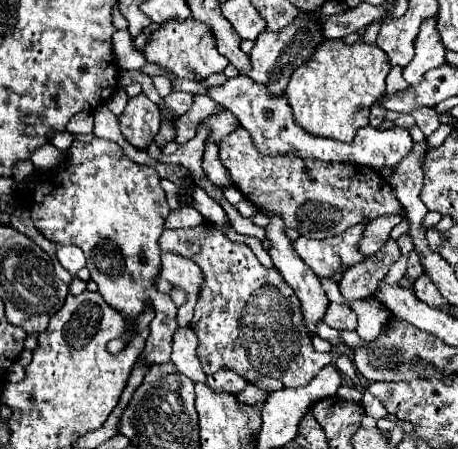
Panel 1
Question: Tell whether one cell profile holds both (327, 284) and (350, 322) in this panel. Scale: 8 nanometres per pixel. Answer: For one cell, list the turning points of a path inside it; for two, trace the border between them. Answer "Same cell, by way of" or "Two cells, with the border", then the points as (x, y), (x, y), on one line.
Two cells, with the border (330, 302), (335, 302), (341, 305), (347, 305)

